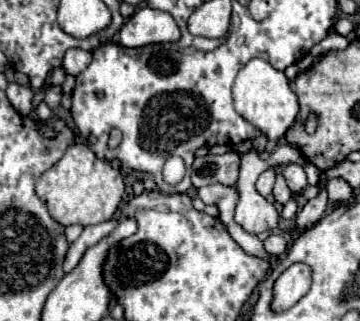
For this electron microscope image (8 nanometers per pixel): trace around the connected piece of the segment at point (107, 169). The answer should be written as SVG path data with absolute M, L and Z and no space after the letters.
M73 143L67 153L39 177L35 191L47 205L51 217L67 227L75 223L95 225L109 221L121 205L125 185L121 173L109 161L99 159L85 143Z

